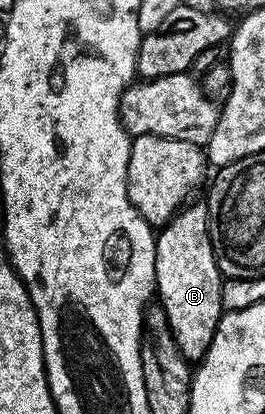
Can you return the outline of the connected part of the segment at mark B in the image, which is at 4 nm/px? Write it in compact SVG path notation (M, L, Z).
M203 202L194 203L185 206L171 221L159 228L156 235L155 294L158 296L159 306L163 307L166 313L166 321L170 321L170 333L174 333L174 341L178 341L178 349L182 357L190 361L199 361L204 358L204 354L208 352L214 341L214 333L220 324L224 306L220 288L222 276L208 236L208 208Z

